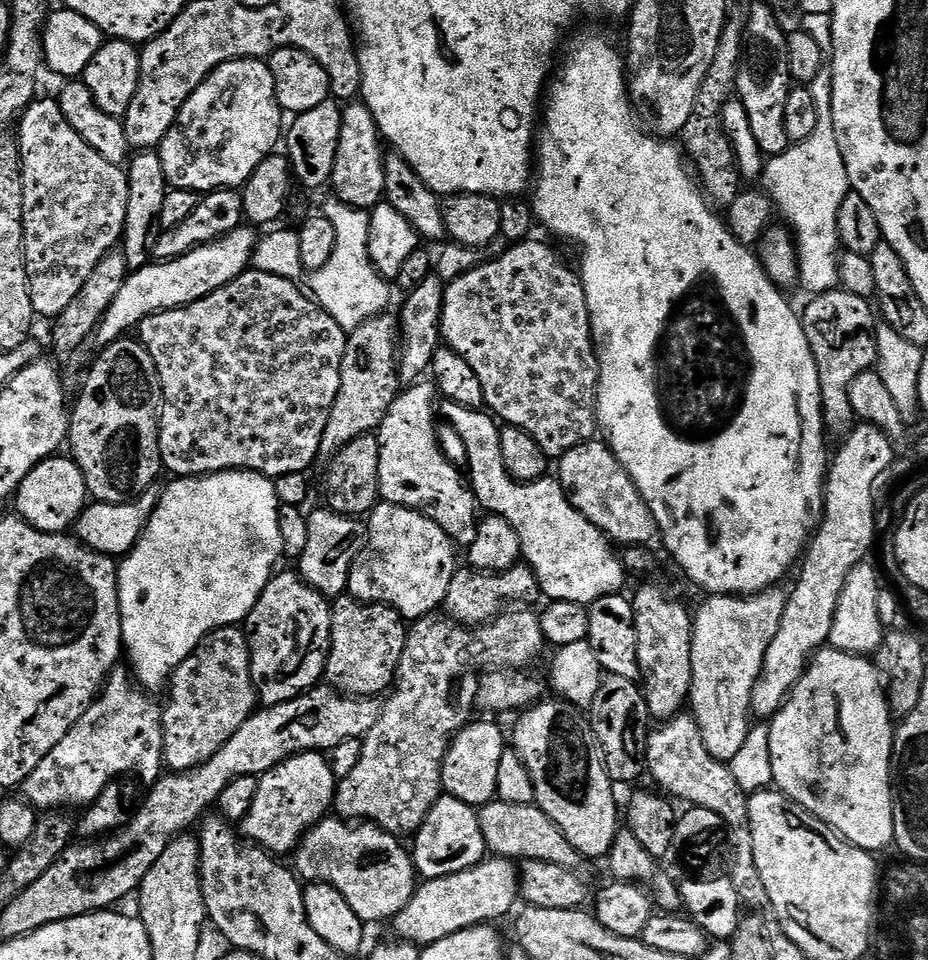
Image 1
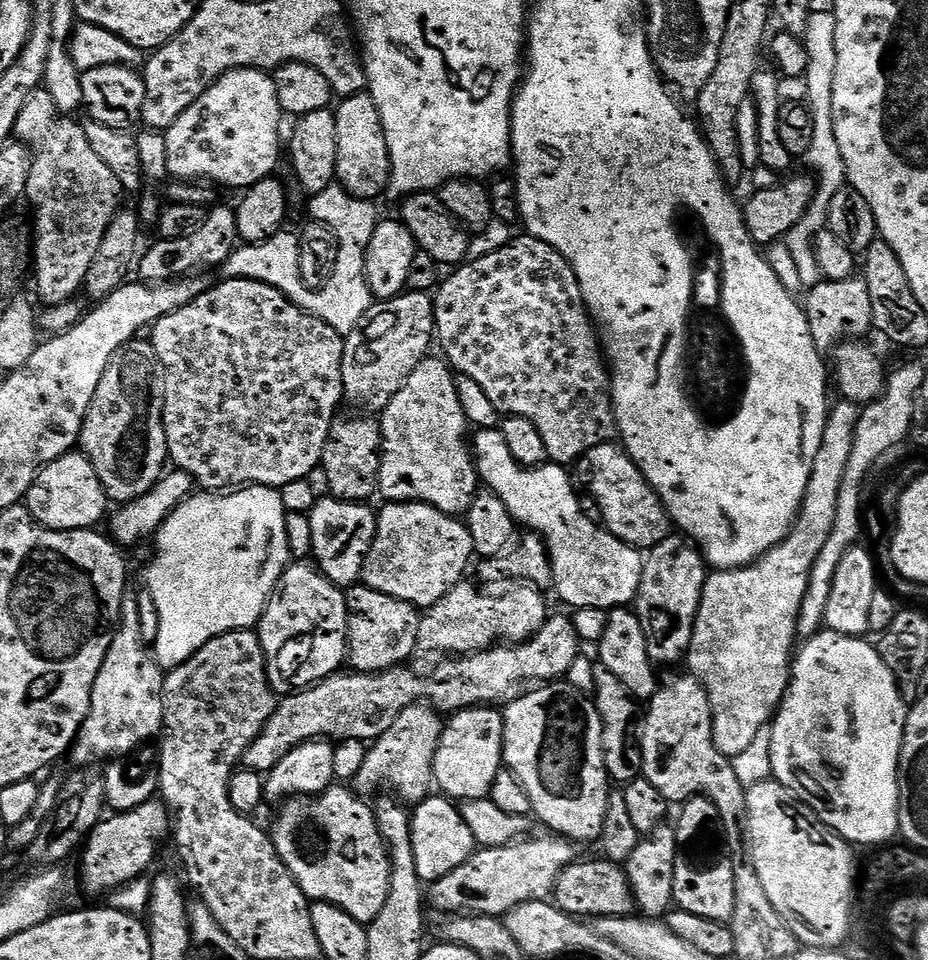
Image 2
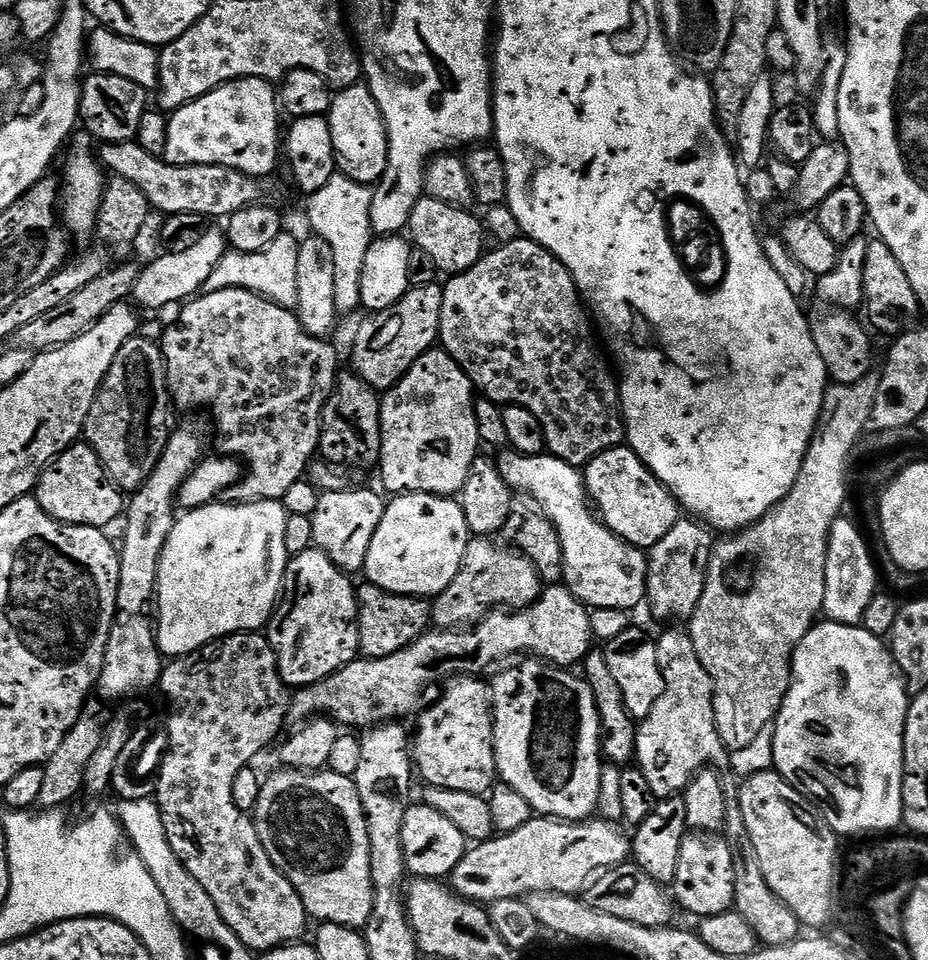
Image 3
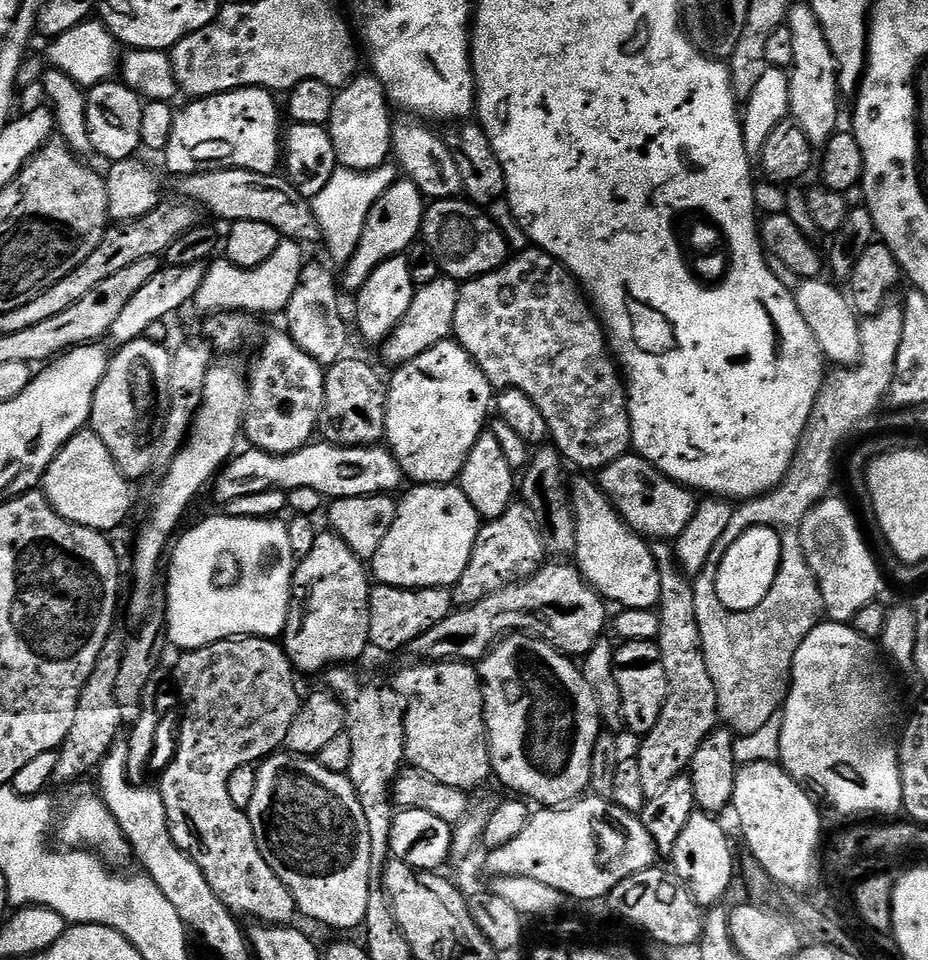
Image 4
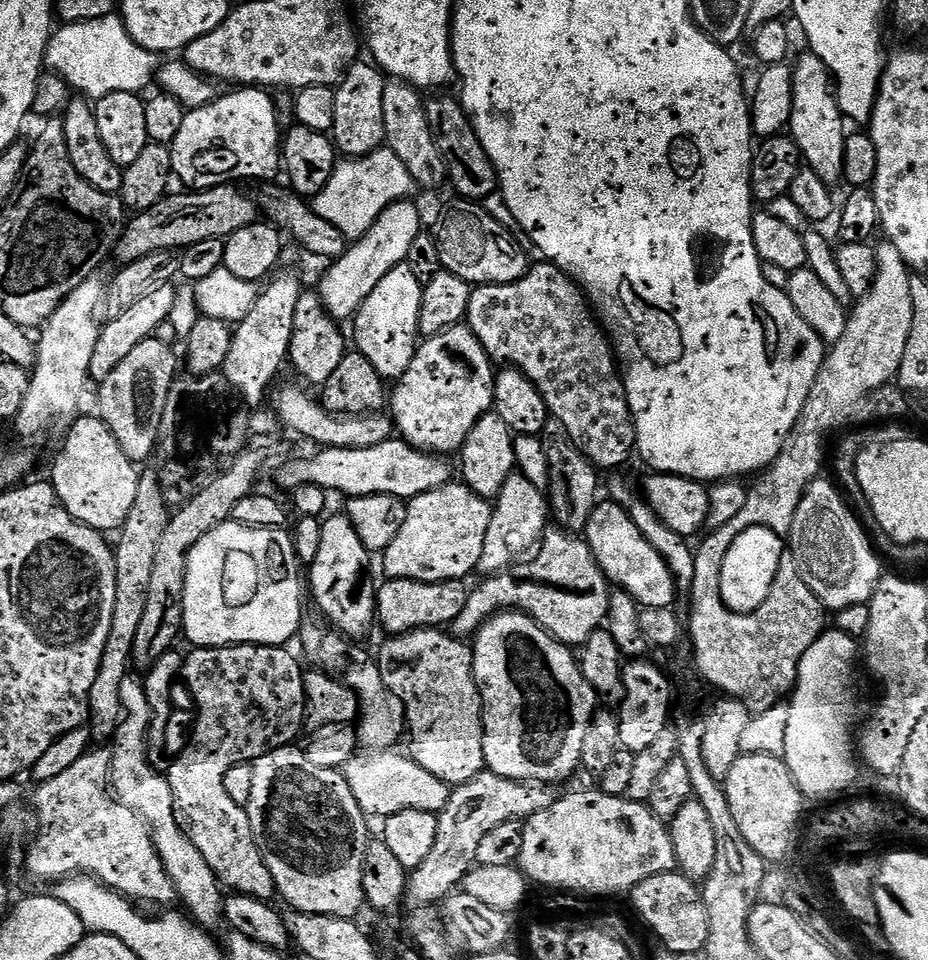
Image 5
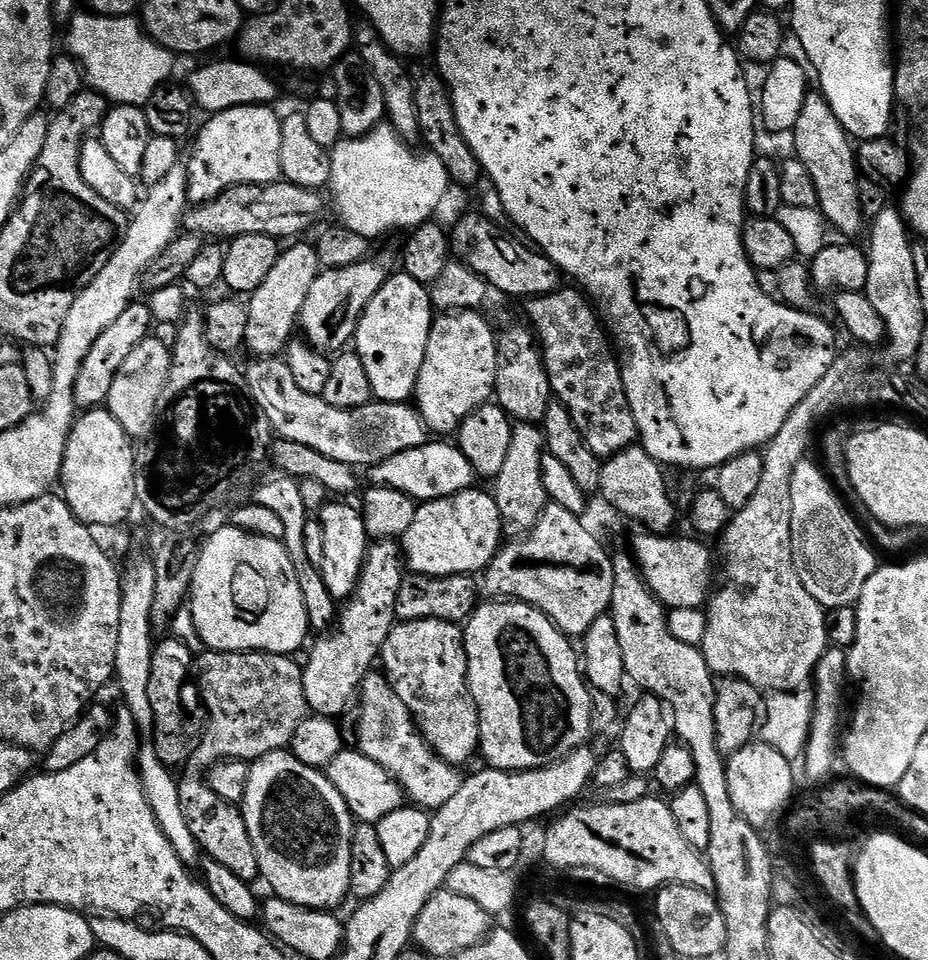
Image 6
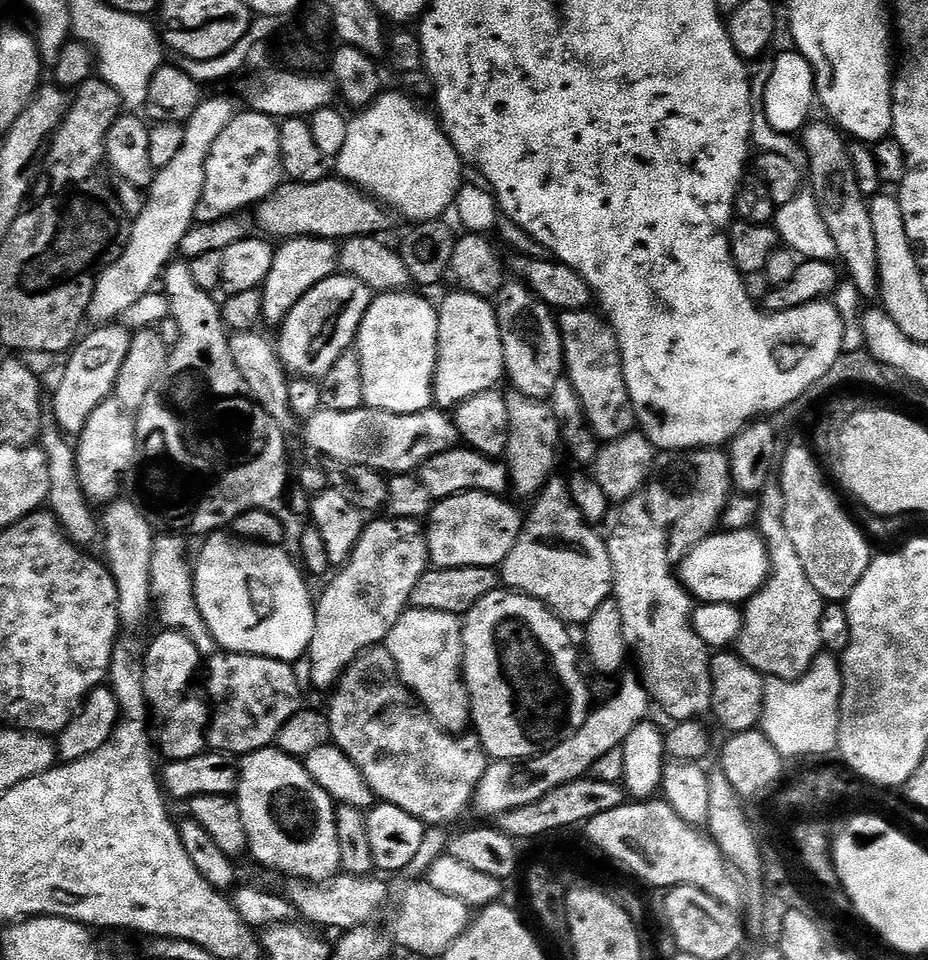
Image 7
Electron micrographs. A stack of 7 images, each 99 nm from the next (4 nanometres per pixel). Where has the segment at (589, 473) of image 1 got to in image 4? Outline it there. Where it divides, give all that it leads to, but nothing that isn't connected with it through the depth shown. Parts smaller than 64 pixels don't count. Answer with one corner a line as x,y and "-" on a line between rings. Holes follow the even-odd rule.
629,454
599,469
600,489
633,532
652,542
675,542
696,513
697,497
685,485
663,476
641,456

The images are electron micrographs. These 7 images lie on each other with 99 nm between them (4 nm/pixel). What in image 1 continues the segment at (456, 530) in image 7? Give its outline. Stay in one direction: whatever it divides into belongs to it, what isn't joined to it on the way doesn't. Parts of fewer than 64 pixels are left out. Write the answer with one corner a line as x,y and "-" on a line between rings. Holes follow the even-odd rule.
383,502
377,504
367,517
366,527
368,529
368,538
364,541
364,548
358,554
358,558
350,570
347,595
353,596
355,600
361,600
363,604
385,604
386,606
390,606
408,622
415,622
421,620
424,616
433,615
433,613
443,605
444,599
446,598
446,590
450,590
450,582
456,573
456,569
458,567
458,561
456,561
456,551
458,551
457,545
450,537
447,536
446,533
444,533
442,526
438,526
433,522
433,520
426,518
420,512
415,512
409,508
403,508
397,504
385,504

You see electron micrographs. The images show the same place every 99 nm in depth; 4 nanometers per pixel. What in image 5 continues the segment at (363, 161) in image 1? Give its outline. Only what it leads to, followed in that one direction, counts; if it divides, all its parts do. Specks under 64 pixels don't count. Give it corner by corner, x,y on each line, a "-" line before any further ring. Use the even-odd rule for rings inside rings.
357,62
348,70
348,75
336,88
334,102
334,126
330,139
336,145
337,153
344,158
369,156
385,143
386,122
382,122
382,90
385,73
375,63

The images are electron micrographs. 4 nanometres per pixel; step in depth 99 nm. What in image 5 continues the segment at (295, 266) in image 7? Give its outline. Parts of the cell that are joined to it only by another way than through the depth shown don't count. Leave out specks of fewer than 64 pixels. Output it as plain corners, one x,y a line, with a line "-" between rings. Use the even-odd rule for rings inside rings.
276,274
267,281
266,287
259,293
253,309
246,318
235,325
232,333
230,355
226,358
222,375
237,393
244,395
248,404
260,404
264,400
264,391
272,384
272,379
280,372
289,359
291,330
294,328
294,309
302,293
300,280
296,276

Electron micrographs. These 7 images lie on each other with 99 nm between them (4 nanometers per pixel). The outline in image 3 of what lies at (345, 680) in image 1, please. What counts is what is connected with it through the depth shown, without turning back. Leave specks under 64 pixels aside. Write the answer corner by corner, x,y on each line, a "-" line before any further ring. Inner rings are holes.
364,582
359,585
356,600
360,604
360,656
369,660
398,654
429,631
432,624
432,606
427,599
418,596
390,594
378,586

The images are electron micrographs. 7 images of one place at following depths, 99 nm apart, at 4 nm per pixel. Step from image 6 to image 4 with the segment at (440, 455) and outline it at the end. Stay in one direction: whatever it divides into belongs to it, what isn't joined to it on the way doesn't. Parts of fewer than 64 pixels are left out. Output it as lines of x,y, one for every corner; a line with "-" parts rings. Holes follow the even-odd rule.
313,442
289,456
275,456
273,452
263,452
261,448
254,447
249,447
247,451
233,455
217,473
215,482
211,485
210,492
212,491
213,498
220,506
254,494
273,490
289,493
296,488
318,490
318,494
332,500
378,496
395,493
395,488
399,486
400,480
402,481
398,462
384,446
343,448
337,444

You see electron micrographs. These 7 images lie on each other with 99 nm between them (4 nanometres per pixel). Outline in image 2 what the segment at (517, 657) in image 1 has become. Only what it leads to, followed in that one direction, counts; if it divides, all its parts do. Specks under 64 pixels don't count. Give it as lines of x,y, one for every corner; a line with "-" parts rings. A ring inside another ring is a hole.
465,578
460,583
455,584
434,606
423,609
420,625
418,626
418,638
416,639
417,649
425,648
428,652
444,652
440,654
471,654
474,652
485,652
493,647
497,642
509,644
523,644
531,636
537,636
542,630
542,626
548,621
550,609
546,601
545,593
540,592
531,584
524,582
519,586
512,586
509,592
504,592
501,596
491,596
488,592
483,592
476,584
471,584
471,579
-
417,702
402,710
402,714
398,714
398,719
394,721
394,726
390,726
386,734
371,741
366,762
362,762
362,770
358,770
354,781
355,791
361,797
368,798
371,792
379,793
384,790
379,788
389,784
393,788
391,791
405,805
415,806
428,799
434,788
434,754
438,750
444,726
441,713
427,703

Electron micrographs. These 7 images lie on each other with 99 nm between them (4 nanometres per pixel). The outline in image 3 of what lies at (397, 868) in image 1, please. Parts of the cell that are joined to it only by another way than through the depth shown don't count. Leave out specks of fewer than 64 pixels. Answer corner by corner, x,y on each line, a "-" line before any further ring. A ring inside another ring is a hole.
281,767
279,771
264,780
262,794
258,794
258,806
254,813
258,838
262,846
266,846
266,854
270,854
270,862
274,862
274,866
278,866
278,870
290,881
294,890
298,890
304,909
313,921
363,929
374,906
374,890
370,834
355,779
327,770

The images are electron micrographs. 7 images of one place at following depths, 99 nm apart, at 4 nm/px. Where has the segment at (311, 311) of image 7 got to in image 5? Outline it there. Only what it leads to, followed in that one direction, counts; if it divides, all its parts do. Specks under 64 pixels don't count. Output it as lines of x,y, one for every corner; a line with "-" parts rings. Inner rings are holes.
406,199
386,206
386,210
378,214
374,226
370,226
368,233
349,246
339,260
327,265
328,273
321,278
318,293
332,319
337,322
351,321
362,302
370,298
374,286
378,286
378,282
382,282
382,278
386,278
386,274
390,274
394,266
407,261
410,245
422,230
420,212
412,203
411,199

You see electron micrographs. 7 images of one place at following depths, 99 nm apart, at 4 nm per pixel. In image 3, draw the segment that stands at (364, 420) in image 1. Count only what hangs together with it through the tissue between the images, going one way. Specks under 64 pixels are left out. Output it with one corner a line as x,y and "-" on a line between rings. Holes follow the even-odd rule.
439,283
430,286
409,287
408,293
397,304
381,312
371,313
360,324
352,340
352,368
374,389
387,390
403,378
418,362
420,356
433,351
440,339
443,287

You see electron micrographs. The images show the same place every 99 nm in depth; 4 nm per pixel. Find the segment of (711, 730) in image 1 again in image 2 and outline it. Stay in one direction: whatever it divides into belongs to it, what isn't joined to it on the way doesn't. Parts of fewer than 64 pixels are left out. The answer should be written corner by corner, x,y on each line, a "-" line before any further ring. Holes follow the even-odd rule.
839,403
831,405
822,434
822,446
818,446
818,458
814,458
814,470
800,504
800,512
784,541
770,549
755,564
747,568
713,571
704,583
686,665
687,671
708,691
714,746
718,746
722,755
729,758
742,754
742,750
746,750
746,746
750,746
750,742
754,742
754,738
758,738
758,734
769,727
788,690
790,665
798,644
796,623
802,610
802,598
806,598
806,586
810,582
814,562
818,562
818,554
822,554
822,546
826,546
826,538
830,538
830,530
834,530
838,490
842,490
846,462
850,462
850,450
854,446
854,430
862,411
861,405

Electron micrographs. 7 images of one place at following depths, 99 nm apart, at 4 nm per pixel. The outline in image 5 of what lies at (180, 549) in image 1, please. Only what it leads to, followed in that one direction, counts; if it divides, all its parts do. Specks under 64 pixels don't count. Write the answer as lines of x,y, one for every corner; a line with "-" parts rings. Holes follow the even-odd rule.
229,522
219,524
210,534
206,534
190,550
186,566
186,590
184,591
184,627
183,635
188,636
189,645
198,648
227,648
230,644
270,644
284,646
288,639
295,637
300,631
300,584
302,588
302,565
296,558
296,546
291,535
287,536
284,528
251,528
245,524

